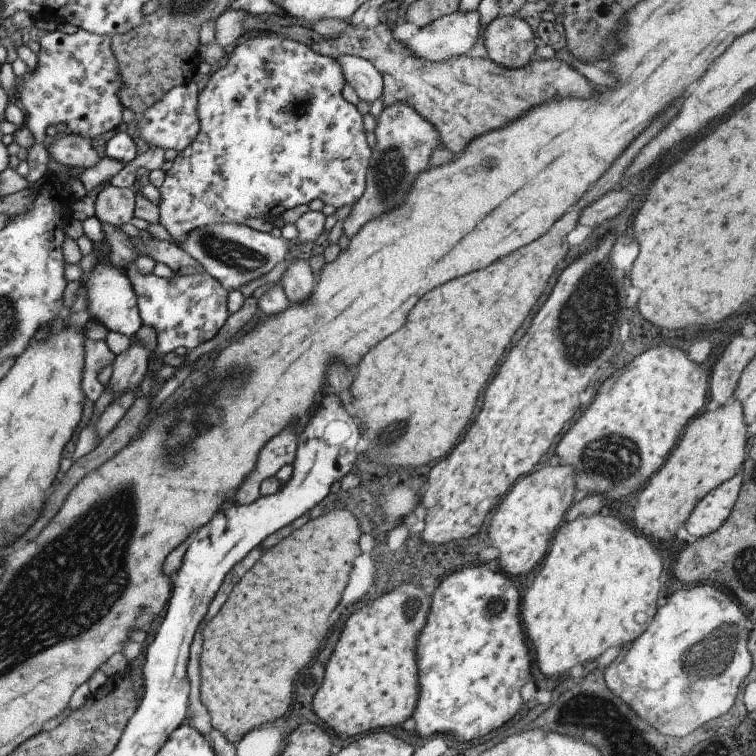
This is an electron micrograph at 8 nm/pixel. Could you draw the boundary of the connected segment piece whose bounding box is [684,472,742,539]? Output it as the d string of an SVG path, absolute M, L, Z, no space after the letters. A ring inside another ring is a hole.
M738 472L697 501L684 522L685 530L691 536L698 539L717 530L724 523L737 500L741 479L742 476Z

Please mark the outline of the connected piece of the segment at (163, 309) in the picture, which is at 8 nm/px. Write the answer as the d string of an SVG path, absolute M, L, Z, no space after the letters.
M134 262L129 263L124 270L136 296L142 325L153 326L156 331L155 350L148 354L145 376L140 382L142 396L153 396L162 385L162 380L153 375L161 367L161 356L175 350L177 346L195 348L197 344L211 340L223 326L229 316L226 307L228 290L207 273L181 276L173 272L171 278L167 280L153 273L140 274Z

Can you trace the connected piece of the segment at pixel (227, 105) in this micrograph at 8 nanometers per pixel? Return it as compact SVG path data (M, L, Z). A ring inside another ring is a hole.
M259 32L259 35L256 36L243 36L243 42L240 41L234 46L232 52L227 54L223 59L225 61L225 65L218 68L215 72L210 73L209 80L204 84L204 87L198 94L198 101L196 106L196 115L199 121L199 128L198 133L195 135L193 142L186 146L181 152L178 152L175 158L172 160L171 167L164 173L164 178L161 186L159 186L158 193L159 193L159 200L158 200L158 211L159 211L159 218L158 223L165 228L165 232L169 235L171 240L176 241L179 243L183 241L186 237L188 232L191 232L193 229L198 229L199 227L208 227L209 225L215 225L216 223L221 224L232 224L232 225L247 225L244 224L249 219L265 219L269 221L273 221L274 219L279 218L285 210L291 210L293 206L299 206L299 204L307 204L311 202L311 200L315 200L318 198L323 202L323 204L331 204L335 208L339 208L339 206L349 206L352 205L354 202L359 200L359 197L363 194L365 190L364 180L366 177L366 170L369 164L369 157L371 150L367 143L365 143L365 132L363 130L363 123L362 123L362 114L356 109L355 105L348 104L342 97L341 97L341 88L345 84L343 75L341 74L339 65L334 61L332 57L324 57L319 56L311 47L308 47L306 44L302 45L301 43L297 43L291 39L283 39L279 35L276 35L273 32L265 33Z

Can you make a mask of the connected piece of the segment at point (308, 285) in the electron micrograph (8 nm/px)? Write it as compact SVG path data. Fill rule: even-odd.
M301 259L287 268L287 271L280 277L281 287L289 304L303 304L309 294L313 292L313 278L309 272L307 261Z

